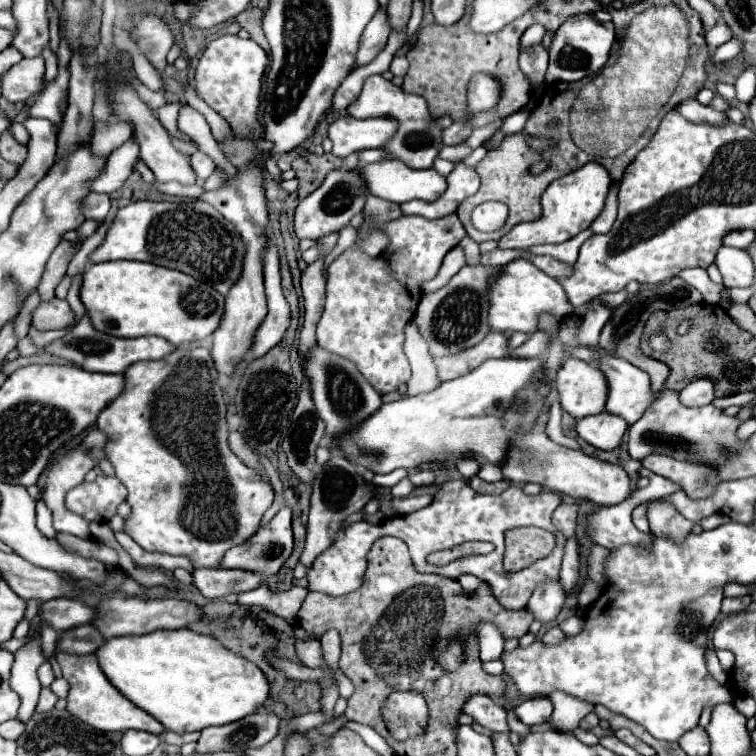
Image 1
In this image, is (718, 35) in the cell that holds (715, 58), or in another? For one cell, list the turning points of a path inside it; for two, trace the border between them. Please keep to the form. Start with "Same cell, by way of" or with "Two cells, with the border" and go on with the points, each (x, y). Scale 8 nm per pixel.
Two cells, with the border (710, 50), (716, 49), (718, 46), (725, 44), (726, 42), (728, 42), (728, 40), (731, 40), (732, 38)

